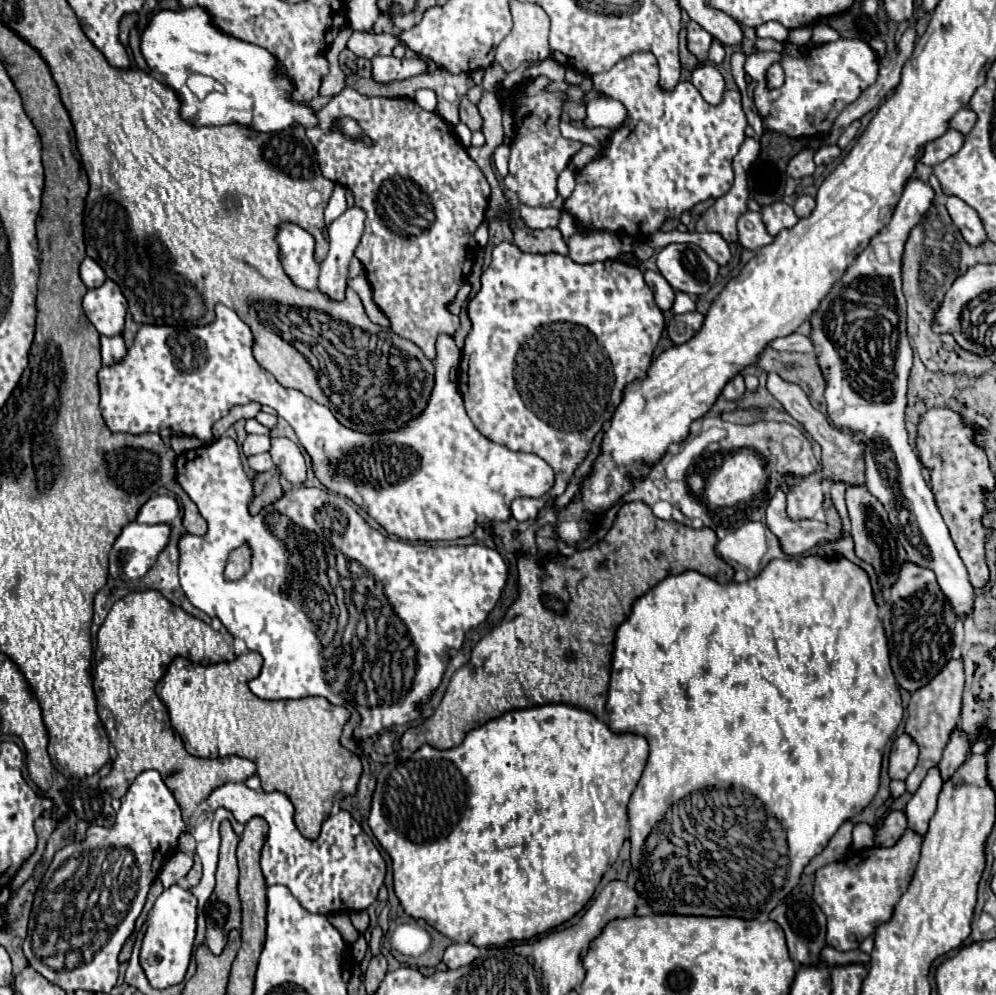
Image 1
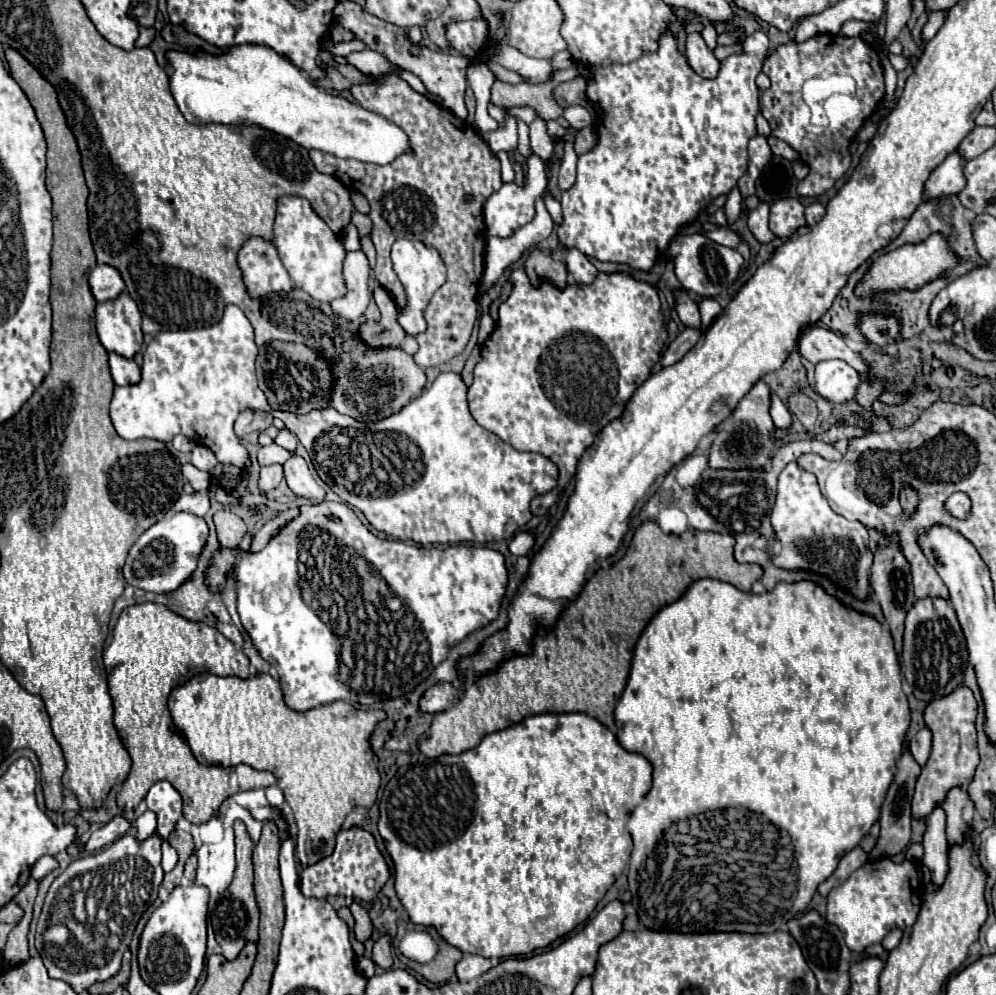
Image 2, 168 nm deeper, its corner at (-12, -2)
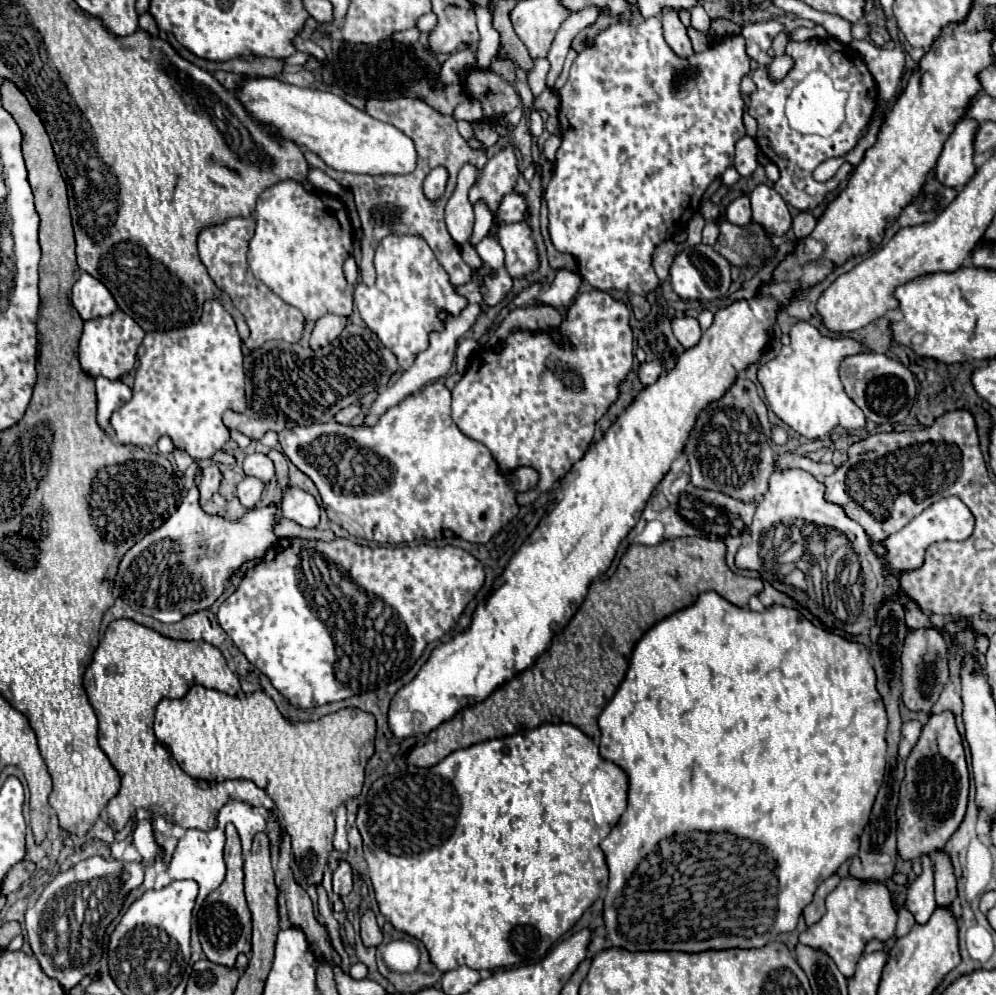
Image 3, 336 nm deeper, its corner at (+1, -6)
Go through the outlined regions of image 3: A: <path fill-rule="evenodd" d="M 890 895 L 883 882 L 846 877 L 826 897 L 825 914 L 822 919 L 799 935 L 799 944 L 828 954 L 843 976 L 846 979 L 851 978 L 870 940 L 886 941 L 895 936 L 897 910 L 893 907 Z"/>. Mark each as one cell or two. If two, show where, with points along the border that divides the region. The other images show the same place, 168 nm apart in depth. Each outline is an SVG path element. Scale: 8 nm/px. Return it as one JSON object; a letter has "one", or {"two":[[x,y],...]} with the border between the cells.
{"A":"one"}

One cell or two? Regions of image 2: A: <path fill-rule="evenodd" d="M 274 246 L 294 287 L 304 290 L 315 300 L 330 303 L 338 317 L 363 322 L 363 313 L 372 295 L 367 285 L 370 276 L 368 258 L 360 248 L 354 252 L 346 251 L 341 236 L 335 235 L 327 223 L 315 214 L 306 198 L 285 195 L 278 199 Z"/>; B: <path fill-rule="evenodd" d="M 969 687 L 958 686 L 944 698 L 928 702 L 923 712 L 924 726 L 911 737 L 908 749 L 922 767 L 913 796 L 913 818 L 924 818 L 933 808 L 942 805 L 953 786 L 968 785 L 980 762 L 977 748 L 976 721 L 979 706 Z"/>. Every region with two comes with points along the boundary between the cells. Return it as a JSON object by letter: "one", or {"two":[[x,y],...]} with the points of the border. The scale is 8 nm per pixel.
{"A":{"two":[[346,251],[341,267],[345,290],[342,295],[336,297],[330,303]]},"B":{"two":[[923,726],[930,732],[931,749],[922,767]]}}

